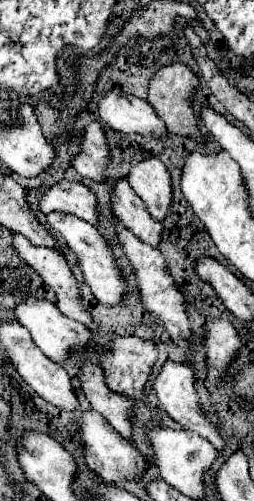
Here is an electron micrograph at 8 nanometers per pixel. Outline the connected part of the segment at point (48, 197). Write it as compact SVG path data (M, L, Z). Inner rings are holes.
M62 181L44 193L40 199L42 213L68 213L98 227L98 197L82 183Z

